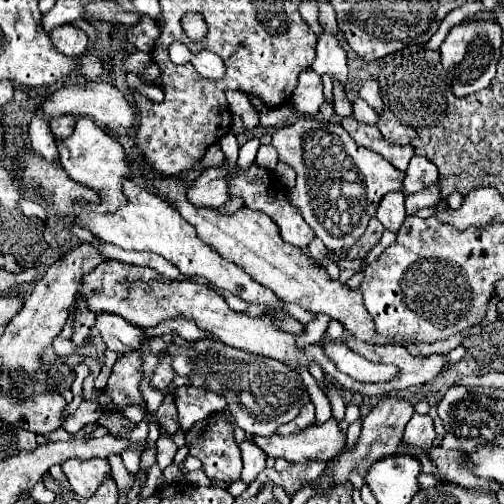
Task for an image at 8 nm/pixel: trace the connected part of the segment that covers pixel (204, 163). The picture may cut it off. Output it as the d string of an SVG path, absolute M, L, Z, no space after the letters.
M212 145L208 147L208 151L204 153L204 157L200 159L198 167L204 171L204 169L210 169L210 167L222 167L226 165L226 155L222 153L222 149L218 145Z

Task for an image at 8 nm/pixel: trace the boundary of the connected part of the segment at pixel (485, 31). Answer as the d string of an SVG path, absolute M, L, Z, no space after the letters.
M486 19L466 21L450 29L440 47L440 53L442 53L442 65L452 81L454 95L466 97L476 89L486 89L490 85L492 77L496 75L500 45L502 45L502 27L496 21L486 21Z

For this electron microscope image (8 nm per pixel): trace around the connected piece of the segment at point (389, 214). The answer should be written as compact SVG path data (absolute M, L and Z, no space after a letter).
M400 191L384 195L384 199L380 201L380 207L378 207L378 213L376 213L376 219L384 225L384 229L398 231L404 217L406 217L404 195Z

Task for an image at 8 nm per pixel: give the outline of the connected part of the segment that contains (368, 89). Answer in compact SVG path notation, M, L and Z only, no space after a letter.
M370 77L370 79L366 79L366 81L362 83L362 87L360 87L360 97L362 97L364 101L368 101L368 105L374 107L376 113L380 113L380 103L382 103L382 99L380 99L378 81L376 81L374 77Z

